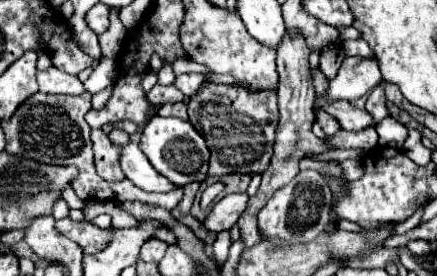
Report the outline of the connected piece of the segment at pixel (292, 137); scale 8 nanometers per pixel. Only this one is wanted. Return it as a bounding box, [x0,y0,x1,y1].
[237,34,333,248]

